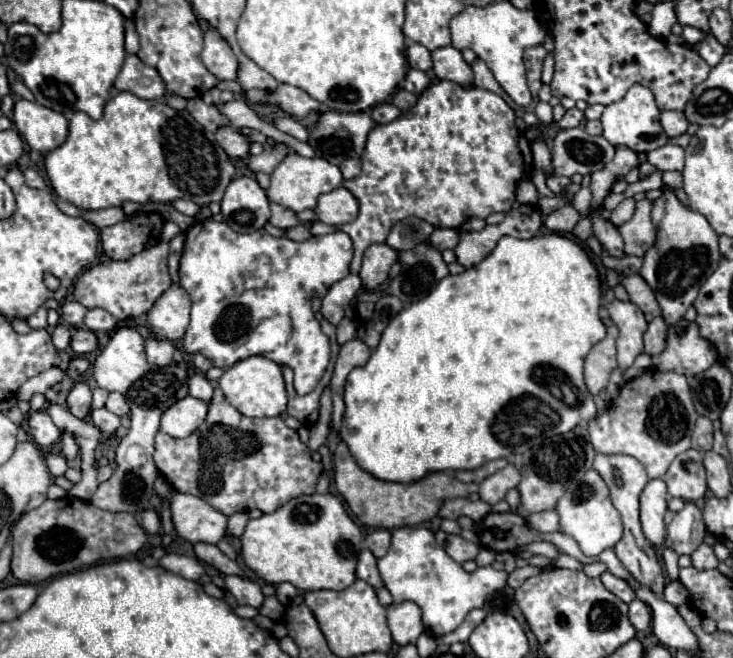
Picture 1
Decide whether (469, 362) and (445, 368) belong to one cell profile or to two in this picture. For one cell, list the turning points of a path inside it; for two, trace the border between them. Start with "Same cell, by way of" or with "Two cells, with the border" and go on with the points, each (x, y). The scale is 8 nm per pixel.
Same cell, by way of (457, 369)

